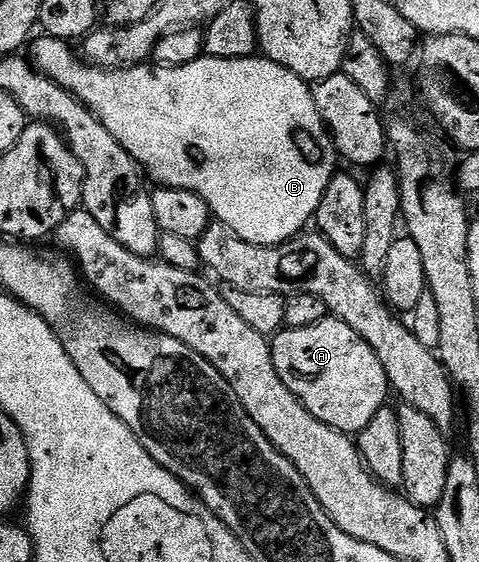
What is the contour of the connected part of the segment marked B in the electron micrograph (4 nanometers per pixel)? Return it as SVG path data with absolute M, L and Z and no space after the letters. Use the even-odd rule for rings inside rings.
M47 35L38 37L35 38L36 46L34 46L35 41L31 46L31 49L33 48L32 57L30 56L31 64L43 77L49 77L54 83L58 83L58 87L76 96L104 124L106 131L110 131L110 135L114 135L114 139L118 139L118 143L126 147L126 151L139 163L141 170L149 178L152 176L156 180L157 186L165 189L185 189L191 193L197 193L208 204L215 220L230 227L239 237L246 239L246 243L255 245L282 245L286 241L293 240L307 226L304 224L307 221L309 224L315 218L318 207L322 203L322 197L326 195L326 189L330 187L330 179L338 171L338 165L336 165L338 154L332 135L324 126L322 115L314 103L309 82L303 81L286 67L268 60L263 55L253 55L242 59L222 59L201 55L198 60L178 67L145 63L126 69L102 69L99 65L93 65L85 60L77 50L76 54L69 42Z

